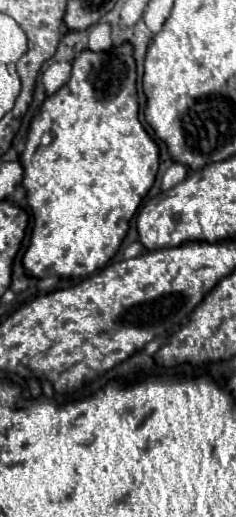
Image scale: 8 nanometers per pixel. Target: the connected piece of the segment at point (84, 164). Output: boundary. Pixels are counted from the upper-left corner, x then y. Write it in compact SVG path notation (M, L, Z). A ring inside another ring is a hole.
M126 41L118 47L112 47L110 51L100 51L94 53L90 49L84 49L74 61L72 61L72 77L70 81L60 87L52 97L46 97L40 115L32 121L30 133L28 133L28 141L26 147L20 155L20 163L24 167L24 179L22 185L28 189L26 199L32 207L34 213L34 227L32 227L32 237L30 237L30 247L24 255L24 267L28 271L28 275L44 279L48 275L60 275L60 277L86 277L92 275L94 271L102 269L112 257L114 253L120 249L130 221L134 217L134 213L138 211L144 195L150 191L150 187L154 185L156 173L158 173L158 163L160 161L160 147L156 145L156 141L148 135L148 131L142 127L140 119L138 119L138 89L136 89L136 61L134 61L134 47Z

